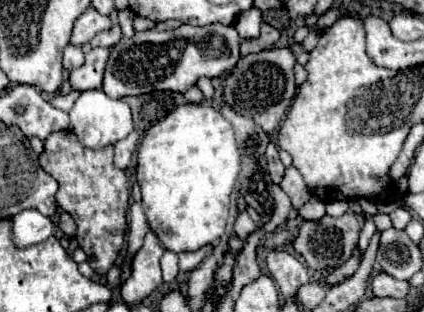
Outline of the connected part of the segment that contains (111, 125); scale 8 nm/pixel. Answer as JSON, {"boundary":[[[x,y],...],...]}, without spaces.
{"boundary":[[[86,90],[78,96],[70,110],[70,130],[86,148],[104,148],[126,138],[134,130],[130,106],[124,100],[108,98],[102,90]]]}

